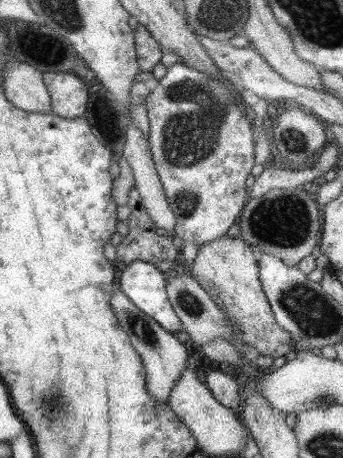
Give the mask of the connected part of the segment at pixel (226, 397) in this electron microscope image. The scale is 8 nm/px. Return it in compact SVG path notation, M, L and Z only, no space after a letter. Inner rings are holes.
M209 371L204 374L205 386L218 404L232 410L239 410L242 395L237 386L238 379L221 371Z

